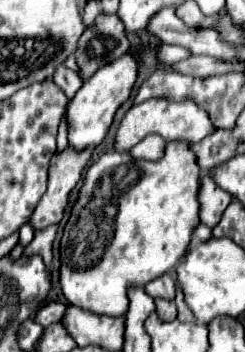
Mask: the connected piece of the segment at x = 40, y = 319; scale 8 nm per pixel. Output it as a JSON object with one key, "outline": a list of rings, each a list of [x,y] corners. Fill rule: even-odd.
{"outline":[[[47,302],[35,314],[35,322],[45,328],[45,326],[49,326],[53,322],[59,322],[63,312],[65,312],[65,304],[61,304],[61,302]]]}

